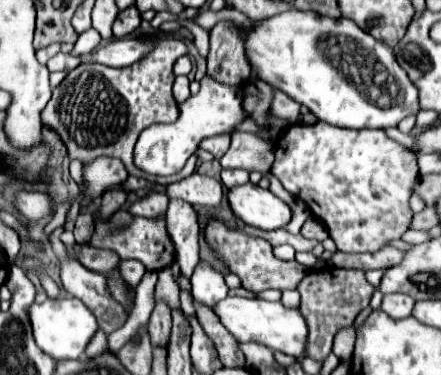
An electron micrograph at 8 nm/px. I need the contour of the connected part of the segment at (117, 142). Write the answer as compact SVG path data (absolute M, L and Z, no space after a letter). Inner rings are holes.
M160 37L160 47L152 51L148 59L124 69L110 69L100 63L82 63L54 89L52 99L42 111L42 121L48 123L66 143L70 159L80 159L82 163L94 157L108 155L124 163L128 175L146 177L160 185L170 185L194 173L196 157L190 157L184 169L170 177L152 177L140 171L132 161L132 151L138 135L154 125L178 119L178 105L172 97L174 73L172 65L180 55L188 55L188 45L182 39Z

